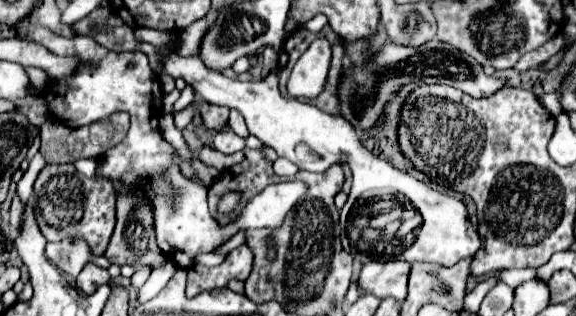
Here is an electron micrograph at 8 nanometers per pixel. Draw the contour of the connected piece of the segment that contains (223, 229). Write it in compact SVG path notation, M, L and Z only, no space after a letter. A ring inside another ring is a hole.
M33 25L25 37L27 41L35 41L43 47L47 47L51 53L61 55L61 57L75 57L79 61L77 69L63 81L49 81L45 89L37 89L33 85L29 85L29 93L35 97L41 97L43 103L49 107L49 113L55 115L65 127L69 125L69 129L90 125L91 123L104 119L111 113L117 111L129 111L131 115L131 127L127 137L121 141L121 145L115 145L113 149L109 149L107 153L103 153L103 157L97 157L97 171L95 177L105 177L113 183L117 183L123 191L135 189L135 185L143 185L143 189L149 189L149 203L153 207L153 219L155 219L155 239L159 249L173 261L177 261L179 267L189 269L193 267L193 259L199 253L213 253L217 247L221 247L223 243L227 243L235 233L245 231L245 229L279 229L283 225L285 215L291 211L291 207L301 199L301 195L305 195L309 191L309 185L303 181L283 181L283 183L275 183L265 187L259 195L255 195L253 199L247 201L247 205L241 209L241 213L227 225L221 225L219 221L215 221L209 213L207 207L207 185L203 183L195 183L187 177L181 175L179 165L173 161L175 155L175 147L171 143L167 143L163 139L163 135L159 133L159 113L161 113L161 87L157 81L157 75L153 73L153 69L149 67L147 55L141 51L127 51L127 53L115 53L111 49L101 47L93 37L87 35L73 35L73 37L63 37L59 33L53 33L47 27L41 25Z

